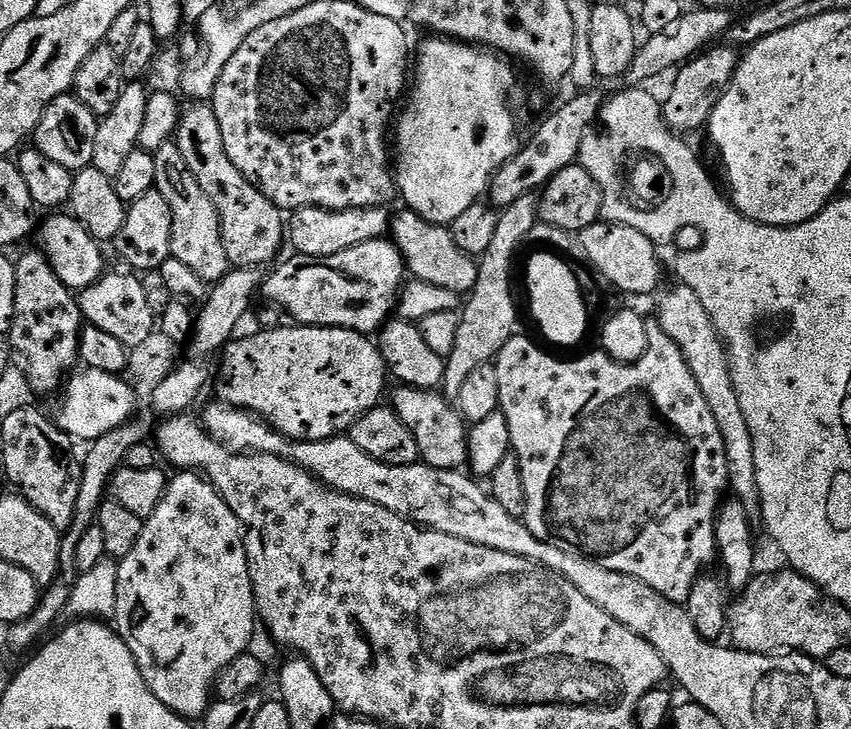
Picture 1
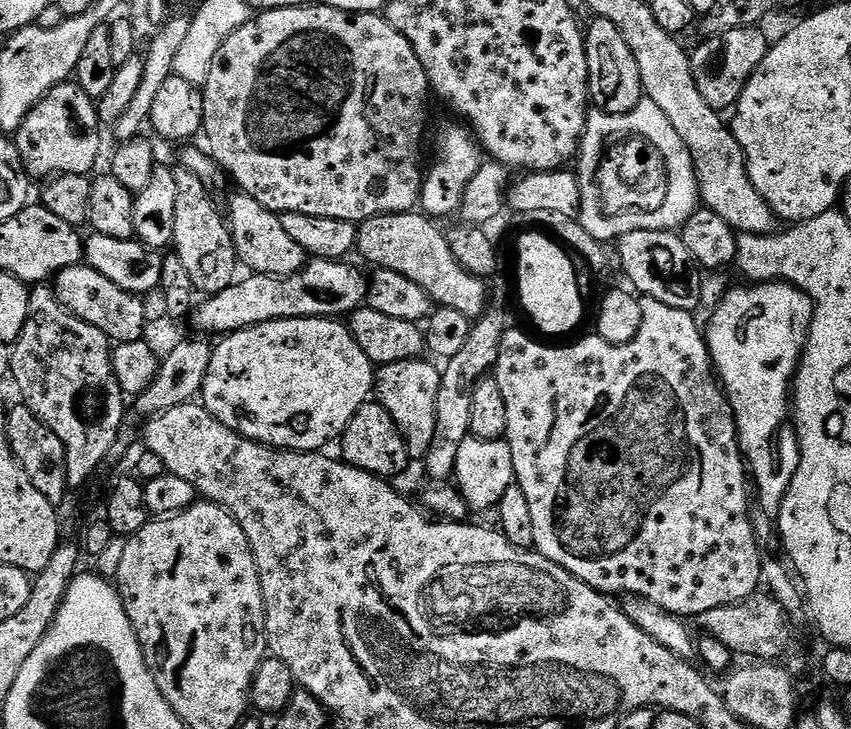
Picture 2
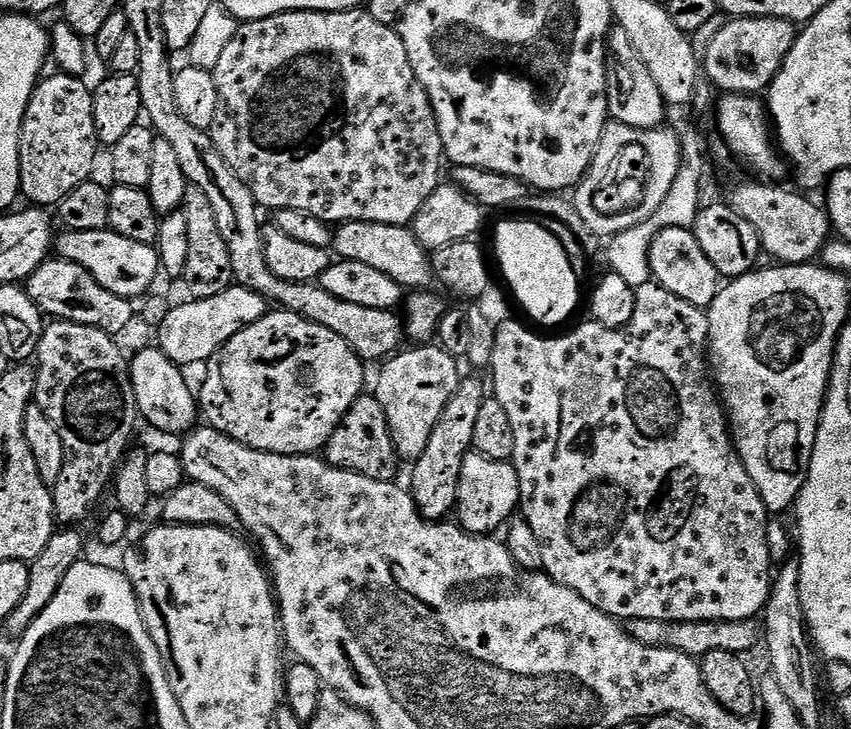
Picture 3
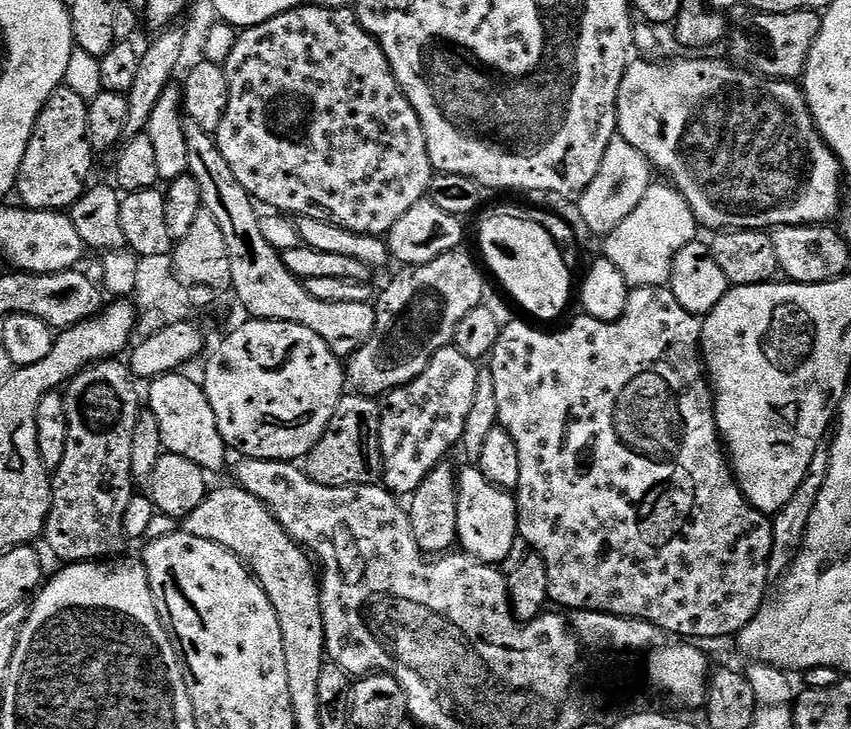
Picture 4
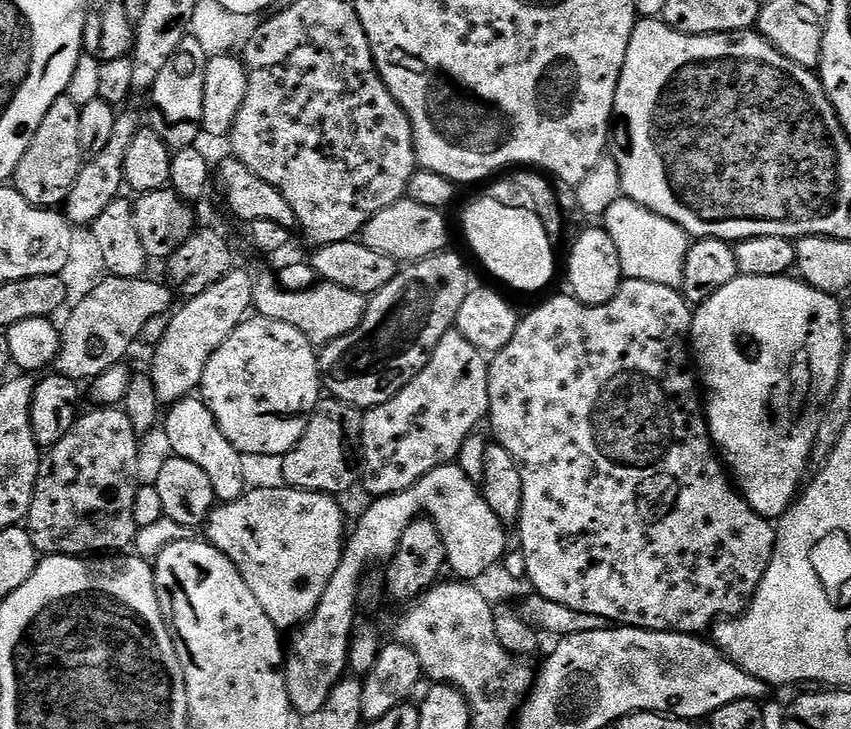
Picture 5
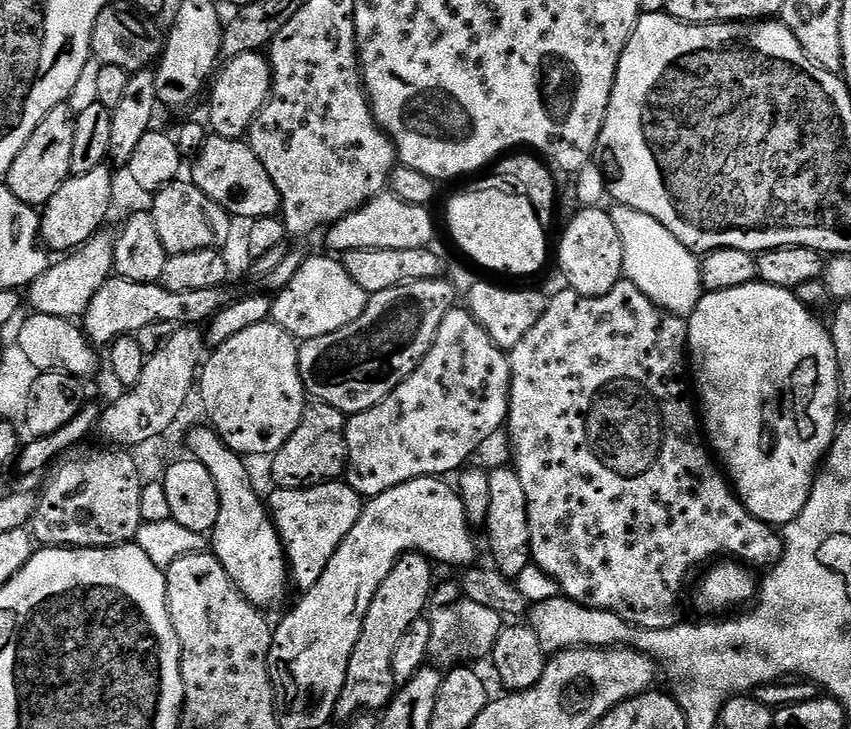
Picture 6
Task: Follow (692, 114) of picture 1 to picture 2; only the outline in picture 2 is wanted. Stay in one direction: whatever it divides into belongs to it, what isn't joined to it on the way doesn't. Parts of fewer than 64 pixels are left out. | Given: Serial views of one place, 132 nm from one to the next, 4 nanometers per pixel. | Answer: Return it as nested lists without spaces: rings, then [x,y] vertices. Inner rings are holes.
[[[763,27],[739,28],[726,30],[720,36],[709,36],[701,39],[701,44],[696,49],[691,49],[692,73],[694,86],[698,86],[698,94],[706,98],[711,108],[717,110],[735,109],[740,100],[746,82],[762,66],[762,58],[766,58],[770,47],[770,39],[764,33]]]

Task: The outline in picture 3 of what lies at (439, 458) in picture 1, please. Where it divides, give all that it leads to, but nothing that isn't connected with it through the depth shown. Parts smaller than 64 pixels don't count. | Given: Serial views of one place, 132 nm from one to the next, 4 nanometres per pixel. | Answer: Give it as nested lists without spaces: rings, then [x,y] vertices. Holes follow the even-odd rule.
[[[412,346],[409,352],[397,351],[379,365],[380,373],[376,376],[374,395],[382,406],[382,414],[386,414],[396,455],[404,462],[416,461],[422,450],[426,450],[430,434],[434,434],[442,410],[446,410],[446,402],[450,402],[450,394],[454,394],[462,379],[457,357],[439,346],[428,347],[432,346]]]

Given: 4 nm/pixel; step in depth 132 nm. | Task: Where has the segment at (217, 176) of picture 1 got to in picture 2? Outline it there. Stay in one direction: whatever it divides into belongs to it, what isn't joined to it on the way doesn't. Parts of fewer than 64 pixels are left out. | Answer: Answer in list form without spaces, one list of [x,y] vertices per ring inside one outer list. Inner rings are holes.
[[[242,191],[235,193],[236,197],[226,204],[226,219],[232,230],[232,241],[236,251],[237,261],[248,267],[249,273],[257,276],[289,276],[302,270],[306,257],[302,246],[298,246],[286,235],[279,215],[270,211],[258,202],[258,198],[250,198],[250,194]]]

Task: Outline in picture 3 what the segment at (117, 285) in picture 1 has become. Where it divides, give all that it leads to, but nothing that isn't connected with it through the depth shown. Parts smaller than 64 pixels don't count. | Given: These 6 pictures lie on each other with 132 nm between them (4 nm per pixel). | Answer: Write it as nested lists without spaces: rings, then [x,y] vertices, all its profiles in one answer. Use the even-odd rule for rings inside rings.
[[[49,258],[44,261],[38,270],[26,281],[26,291],[36,303],[45,317],[52,320],[69,320],[86,326],[94,326],[108,336],[116,338],[121,333],[127,333],[132,324],[133,301],[127,296],[110,294],[102,282],[90,274],[90,270],[82,270],[69,260]]]

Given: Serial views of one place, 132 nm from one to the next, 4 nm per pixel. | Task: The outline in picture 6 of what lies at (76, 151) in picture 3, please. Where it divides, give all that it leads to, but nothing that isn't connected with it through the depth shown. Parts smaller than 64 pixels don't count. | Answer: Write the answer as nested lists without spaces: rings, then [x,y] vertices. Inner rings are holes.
[[[67,103],[58,105],[30,134],[26,146],[14,158],[6,177],[6,186],[24,204],[47,206],[50,198],[58,194],[58,186],[62,186],[72,175],[72,159],[74,158],[74,130],[76,116]]]

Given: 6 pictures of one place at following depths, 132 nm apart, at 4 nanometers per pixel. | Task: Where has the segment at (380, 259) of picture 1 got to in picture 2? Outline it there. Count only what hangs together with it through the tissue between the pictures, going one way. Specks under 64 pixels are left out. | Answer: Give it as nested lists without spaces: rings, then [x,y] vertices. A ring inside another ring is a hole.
[[[309,259],[302,270],[298,270],[289,276],[257,276],[248,274],[237,279],[226,290],[218,294],[201,299],[195,305],[191,313],[190,322],[197,328],[197,333],[213,332],[216,338],[223,337],[230,332],[237,332],[250,326],[258,326],[262,322],[271,320],[285,320],[286,318],[306,318],[307,316],[323,316],[325,318],[344,318],[356,311],[368,299],[365,273],[358,269],[351,268],[348,262],[339,260],[318,260]]]

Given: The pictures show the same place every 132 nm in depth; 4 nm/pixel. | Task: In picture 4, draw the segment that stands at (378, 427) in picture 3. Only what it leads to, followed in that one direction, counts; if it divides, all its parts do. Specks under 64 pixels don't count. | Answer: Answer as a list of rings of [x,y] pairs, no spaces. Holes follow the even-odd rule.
[[[364,394],[341,395],[332,409],[324,432],[303,457],[304,473],[314,482],[328,486],[338,484],[380,484],[380,409],[375,399]]]

